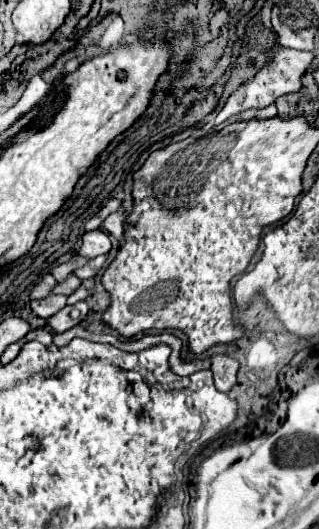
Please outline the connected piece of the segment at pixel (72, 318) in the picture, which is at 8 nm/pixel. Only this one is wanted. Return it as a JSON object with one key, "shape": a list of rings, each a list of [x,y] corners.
{"shape":[[[76,302],[72,306],[64,306],[56,314],[52,314],[46,322],[54,332],[66,332],[68,328],[80,324],[88,314],[88,304],[86,302]]]}

